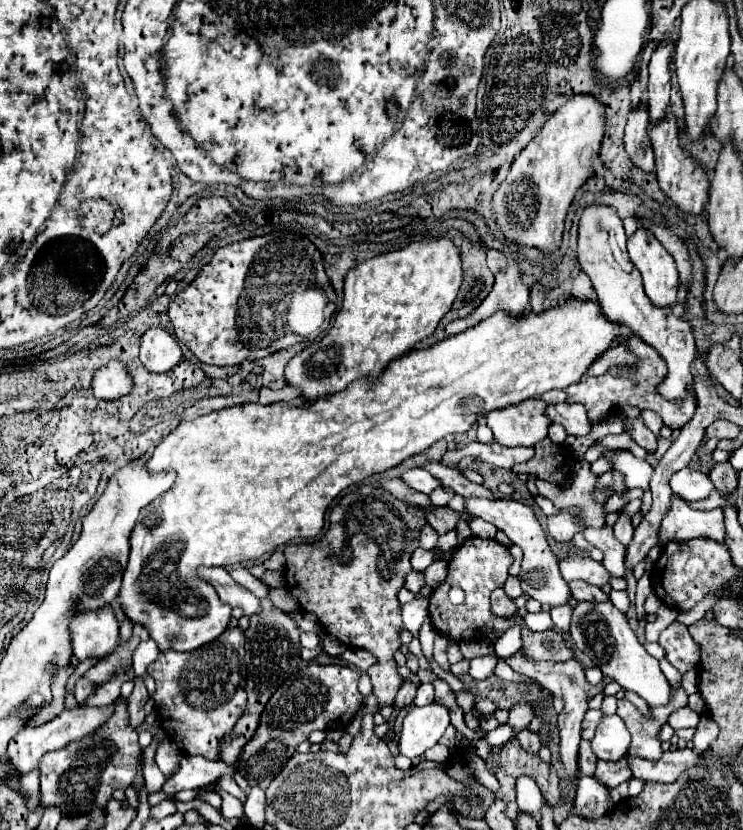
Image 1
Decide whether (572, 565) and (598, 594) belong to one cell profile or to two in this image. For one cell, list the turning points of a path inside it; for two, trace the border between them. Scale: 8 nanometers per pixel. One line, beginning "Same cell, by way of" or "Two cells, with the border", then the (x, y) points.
Two cells, with the border (568, 583), (581, 579), (602, 588)

